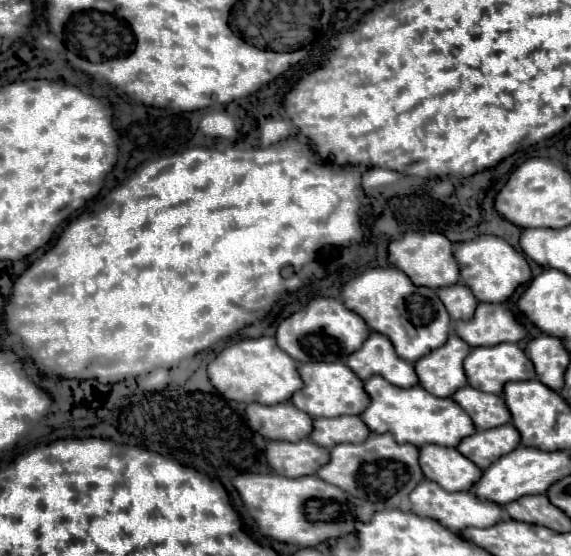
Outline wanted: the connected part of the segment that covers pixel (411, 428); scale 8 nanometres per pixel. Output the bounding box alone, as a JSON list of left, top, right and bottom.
[361,376,475,448]

